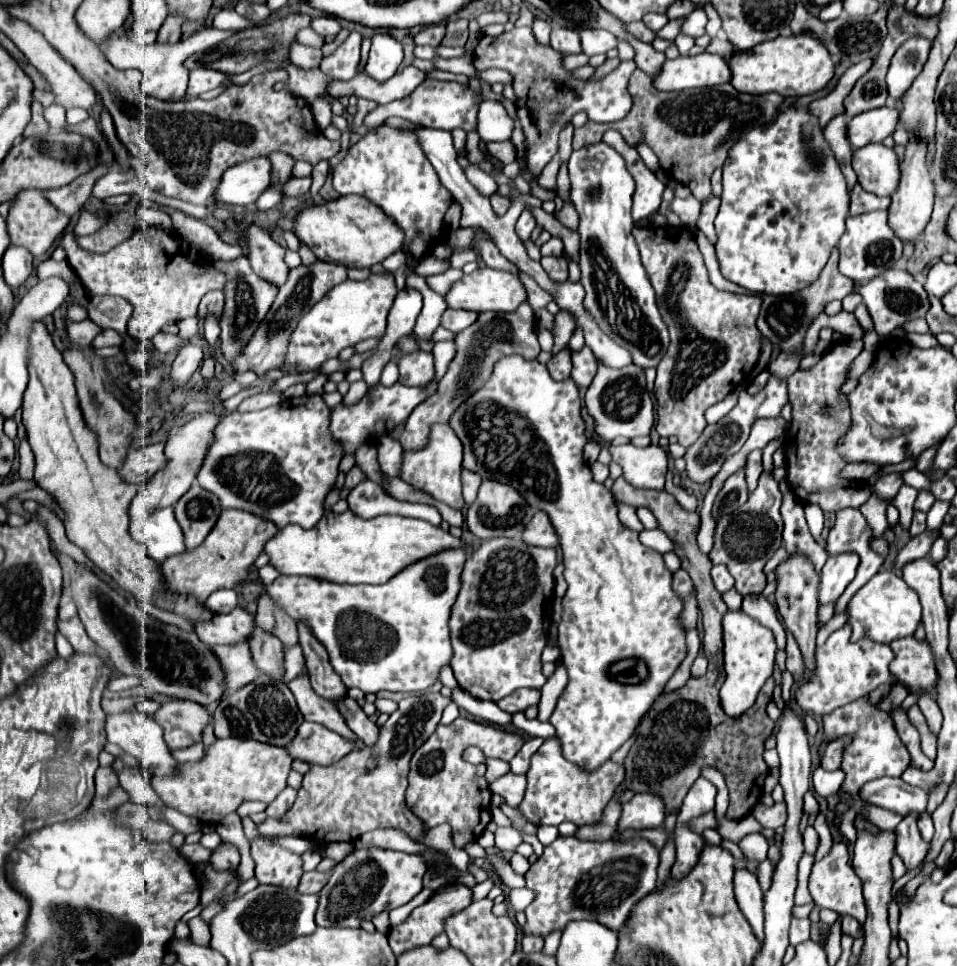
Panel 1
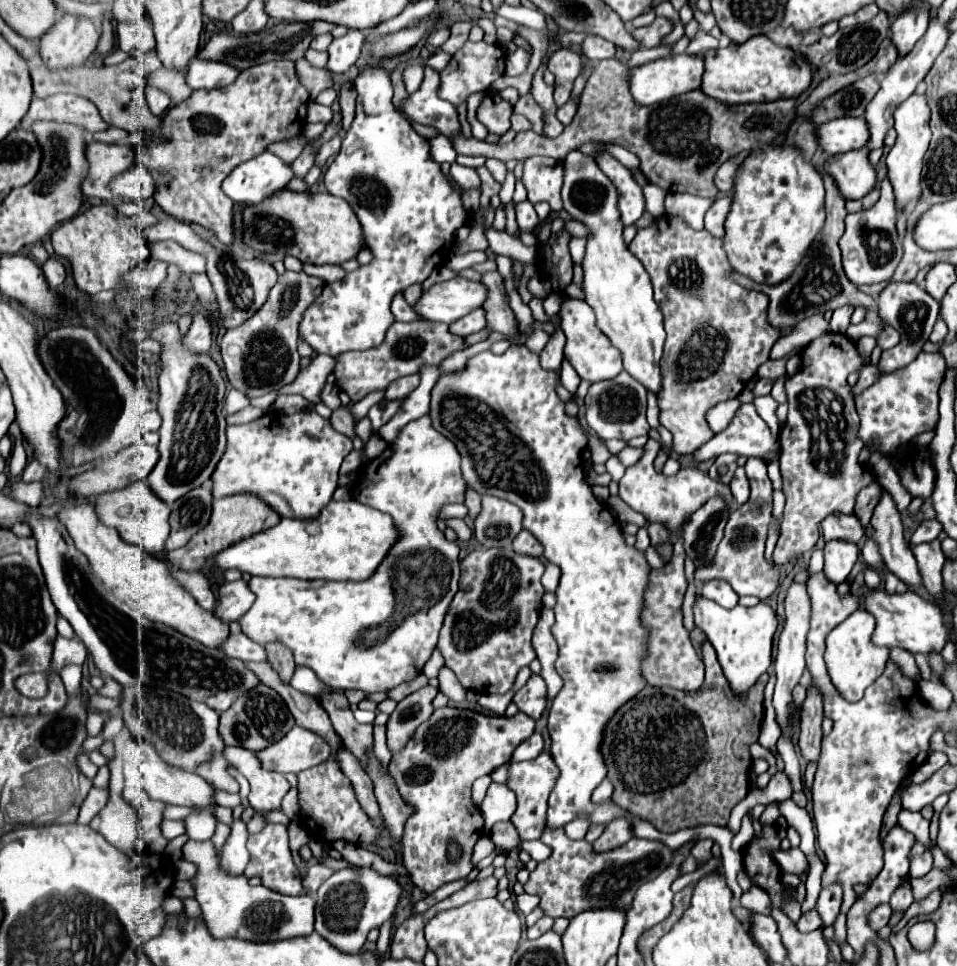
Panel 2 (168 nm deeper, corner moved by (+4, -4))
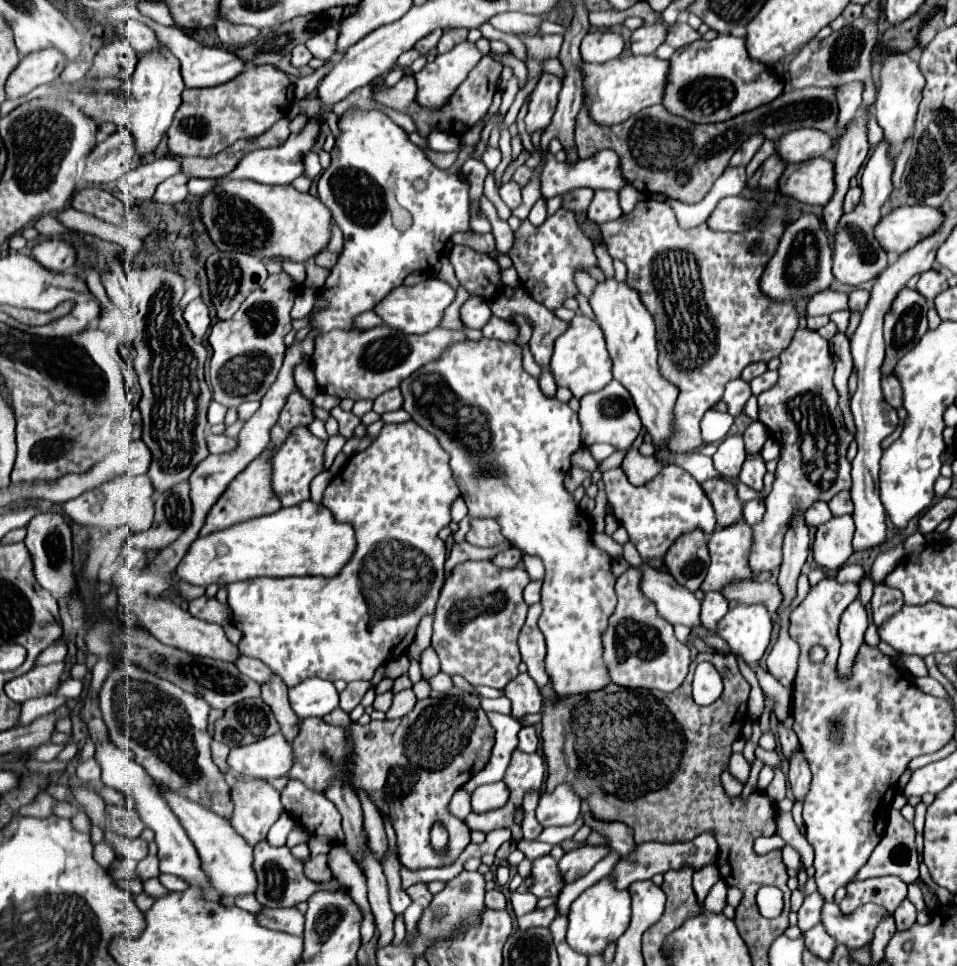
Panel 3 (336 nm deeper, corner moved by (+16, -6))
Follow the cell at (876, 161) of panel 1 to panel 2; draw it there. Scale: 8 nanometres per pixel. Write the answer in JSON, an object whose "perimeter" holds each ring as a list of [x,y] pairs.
{"perimeter":[[[862,147],[828,157],[828,171],[836,177],[844,199],[862,199],[876,187],[876,167],[870,163],[868,155],[870,151]]]}

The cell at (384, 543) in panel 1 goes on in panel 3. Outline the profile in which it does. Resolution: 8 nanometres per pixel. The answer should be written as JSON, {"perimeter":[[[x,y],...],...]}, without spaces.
{"perimeter":[[[304,501],[296,507],[282,507],[272,515],[248,519],[226,529],[198,537],[176,567],[176,575],[192,585],[226,585],[254,577],[302,577],[338,575],[356,547],[352,525],[336,523],[320,503]]]}

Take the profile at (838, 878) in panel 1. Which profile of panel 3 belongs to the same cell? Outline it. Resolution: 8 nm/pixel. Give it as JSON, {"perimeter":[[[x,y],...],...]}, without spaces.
{"perimeter":[[[826,903],[822,911],[822,923],[838,943],[846,945],[848,949],[860,949],[872,941],[876,925],[886,915],[888,911],[884,907],[873,903],[860,906],[850,915],[842,915],[838,905]]]}

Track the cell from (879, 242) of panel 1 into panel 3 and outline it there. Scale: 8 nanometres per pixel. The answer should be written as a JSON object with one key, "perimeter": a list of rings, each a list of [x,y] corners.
{"perimeter":[[[882,139],[874,147],[868,163],[864,165],[862,179],[860,179],[860,187],[862,187],[860,205],[852,213],[844,213],[838,223],[838,235],[834,239],[832,273],[844,285],[858,287],[860,283],[876,279],[876,275],[880,275],[880,271],[884,271],[884,267],[888,265],[886,251],[876,243],[872,235],[872,227],[880,221],[880,207],[886,203],[888,195],[892,193],[892,171],[894,171],[894,159],[890,157],[890,145],[886,139]]]}

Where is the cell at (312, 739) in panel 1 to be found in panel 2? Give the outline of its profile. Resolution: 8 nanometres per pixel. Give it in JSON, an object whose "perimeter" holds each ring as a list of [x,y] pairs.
{"perimeter":[[[298,725],[276,745],[258,751],[262,765],[280,773],[300,773],[328,761],[330,755],[332,747],[324,737]]]}

